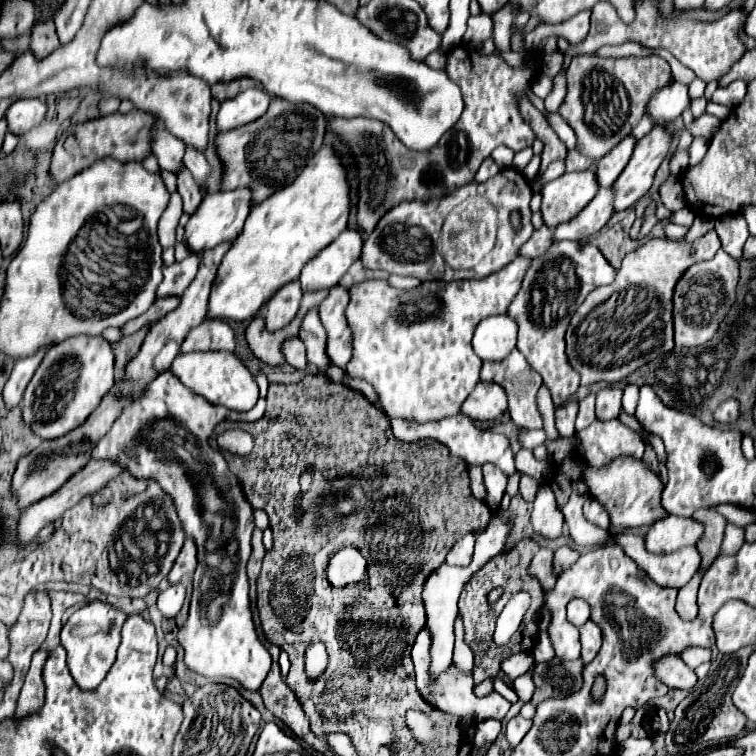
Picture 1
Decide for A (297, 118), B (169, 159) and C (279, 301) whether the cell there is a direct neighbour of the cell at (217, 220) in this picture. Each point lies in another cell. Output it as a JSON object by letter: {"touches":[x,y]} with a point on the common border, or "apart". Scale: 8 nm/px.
{"A":{"touches":[242,186]},"B":"apart","C":"apart"}

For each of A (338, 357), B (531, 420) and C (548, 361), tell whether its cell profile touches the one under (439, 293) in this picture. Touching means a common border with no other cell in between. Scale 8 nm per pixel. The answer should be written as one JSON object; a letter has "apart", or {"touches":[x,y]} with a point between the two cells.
{"A":{"touches":[348,327]},"B":{"touches":[479,370]},"C":{"touches":[519,288]}}

